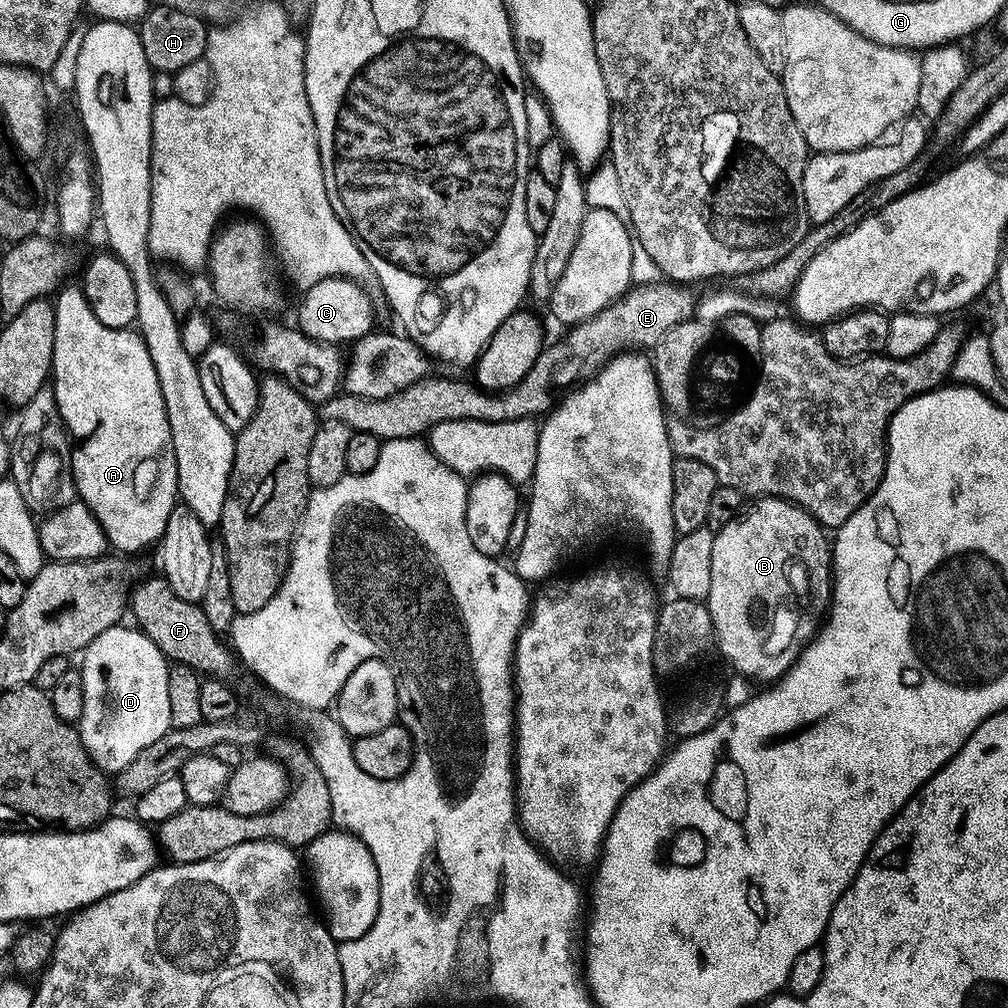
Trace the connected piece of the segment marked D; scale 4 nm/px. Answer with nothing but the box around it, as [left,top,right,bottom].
[78,625,172,774]

